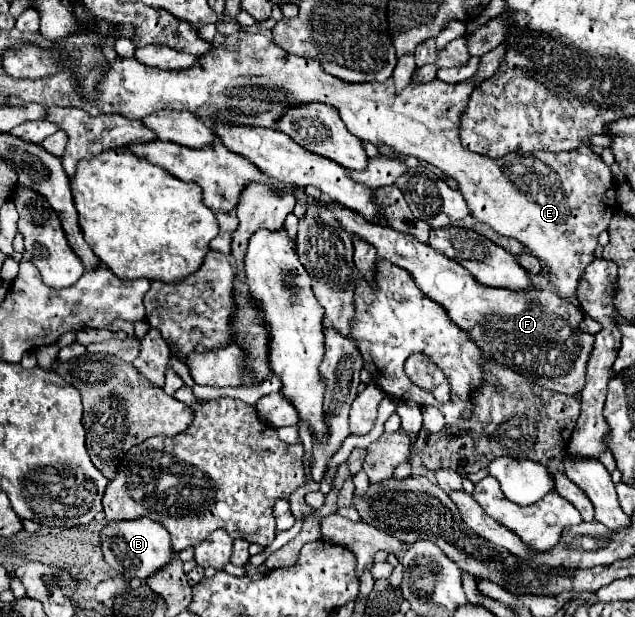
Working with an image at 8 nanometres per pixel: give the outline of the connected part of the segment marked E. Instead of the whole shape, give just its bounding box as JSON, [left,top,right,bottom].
[31,28,617,298]

